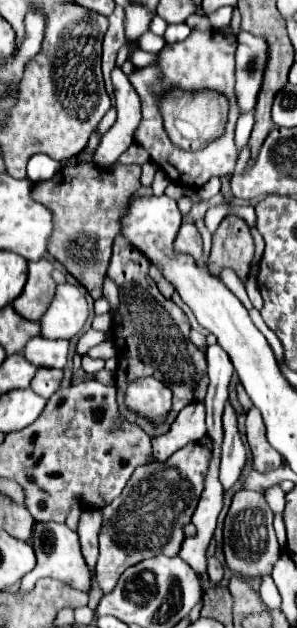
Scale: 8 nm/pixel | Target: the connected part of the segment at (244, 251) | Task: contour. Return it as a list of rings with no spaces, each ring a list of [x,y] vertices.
[[[227,215],[213,233],[211,255],[207,267],[219,275],[221,267],[231,267],[243,281],[247,281],[249,265],[253,259],[253,237],[247,223],[237,215]]]

